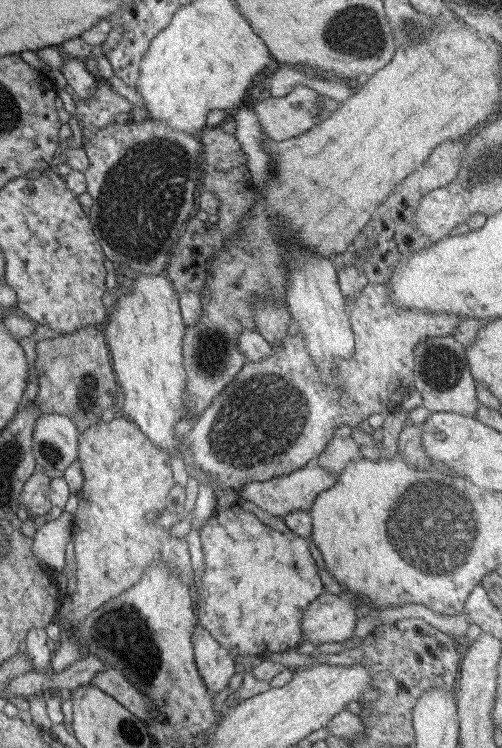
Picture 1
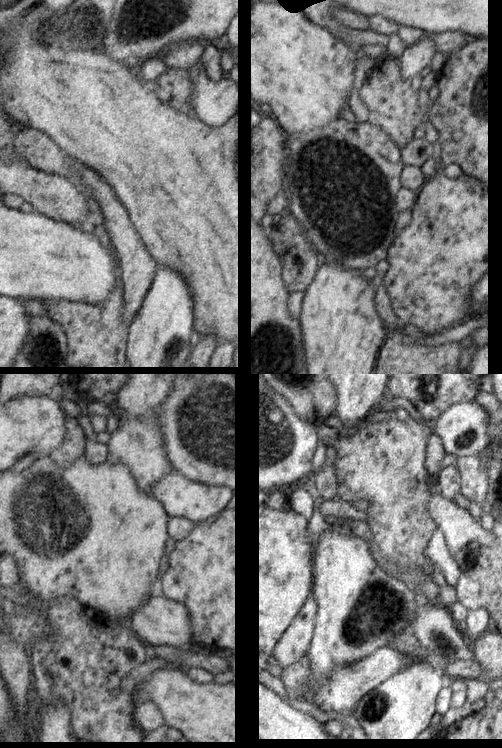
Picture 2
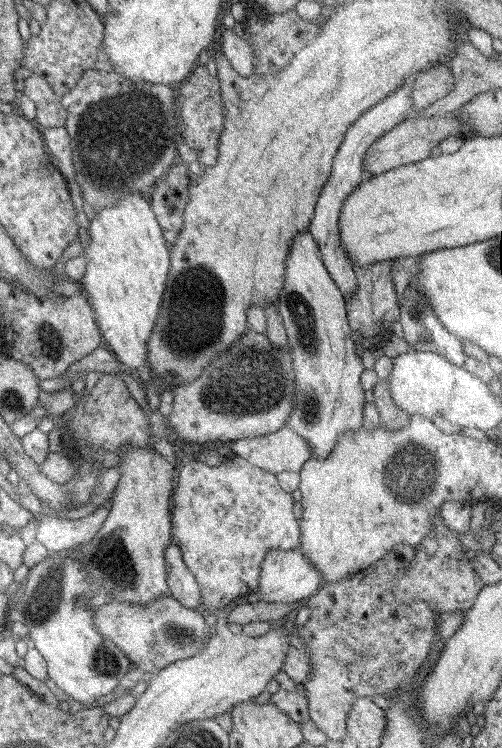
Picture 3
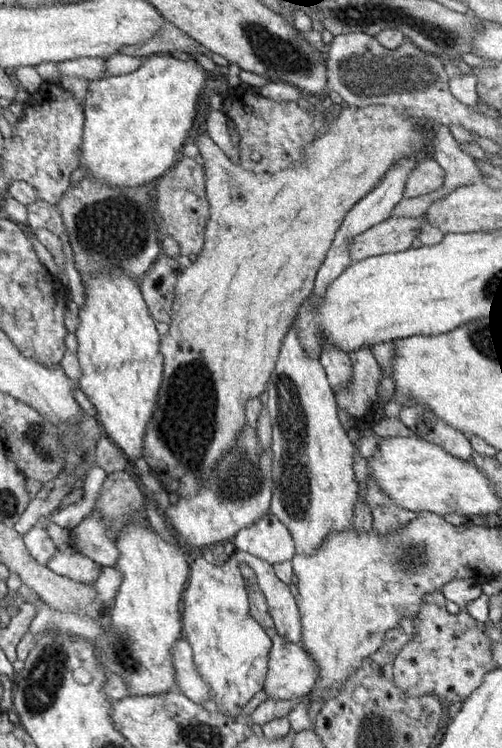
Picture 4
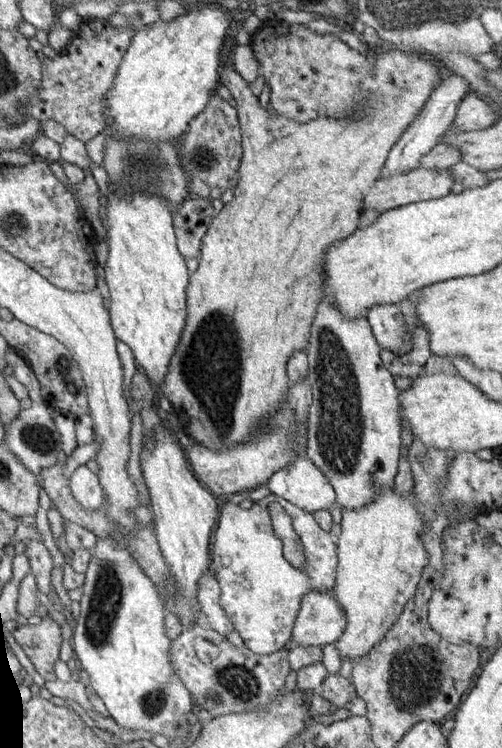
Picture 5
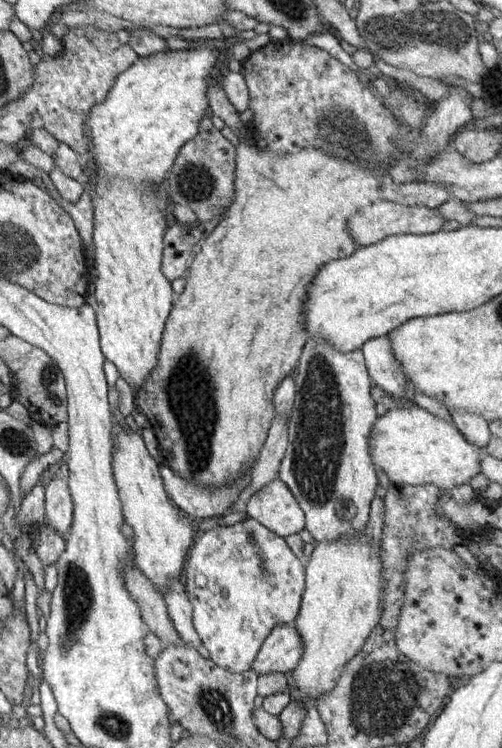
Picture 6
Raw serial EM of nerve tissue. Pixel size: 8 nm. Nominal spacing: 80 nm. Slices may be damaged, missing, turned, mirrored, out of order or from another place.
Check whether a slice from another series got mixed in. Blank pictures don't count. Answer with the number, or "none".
none

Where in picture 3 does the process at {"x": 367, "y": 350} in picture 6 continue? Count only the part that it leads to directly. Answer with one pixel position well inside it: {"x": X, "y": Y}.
{"x": 347, "y": 171}

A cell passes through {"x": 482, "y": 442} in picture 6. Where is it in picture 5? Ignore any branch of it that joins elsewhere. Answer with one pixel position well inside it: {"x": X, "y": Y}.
{"x": 492, "y": 384}

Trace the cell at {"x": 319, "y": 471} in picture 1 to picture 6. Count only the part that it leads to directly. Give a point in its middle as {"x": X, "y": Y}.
{"x": 272, "y": 506}

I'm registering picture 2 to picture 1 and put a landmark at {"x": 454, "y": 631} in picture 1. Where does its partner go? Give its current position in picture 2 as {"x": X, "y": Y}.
{"x": 33, "y": 616}

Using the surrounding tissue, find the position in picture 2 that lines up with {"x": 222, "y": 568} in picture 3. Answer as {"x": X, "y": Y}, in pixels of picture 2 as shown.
{"x": 263, "y": 619}

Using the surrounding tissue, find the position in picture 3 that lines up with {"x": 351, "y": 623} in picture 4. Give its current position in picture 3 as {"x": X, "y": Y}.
{"x": 347, "y": 539}

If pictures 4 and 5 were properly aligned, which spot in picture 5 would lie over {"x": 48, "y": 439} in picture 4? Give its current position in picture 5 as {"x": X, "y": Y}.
{"x": 83, "y": 375}

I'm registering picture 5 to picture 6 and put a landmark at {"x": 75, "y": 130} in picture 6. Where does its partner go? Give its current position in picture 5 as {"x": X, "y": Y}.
{"x": 78, "y": 115}

